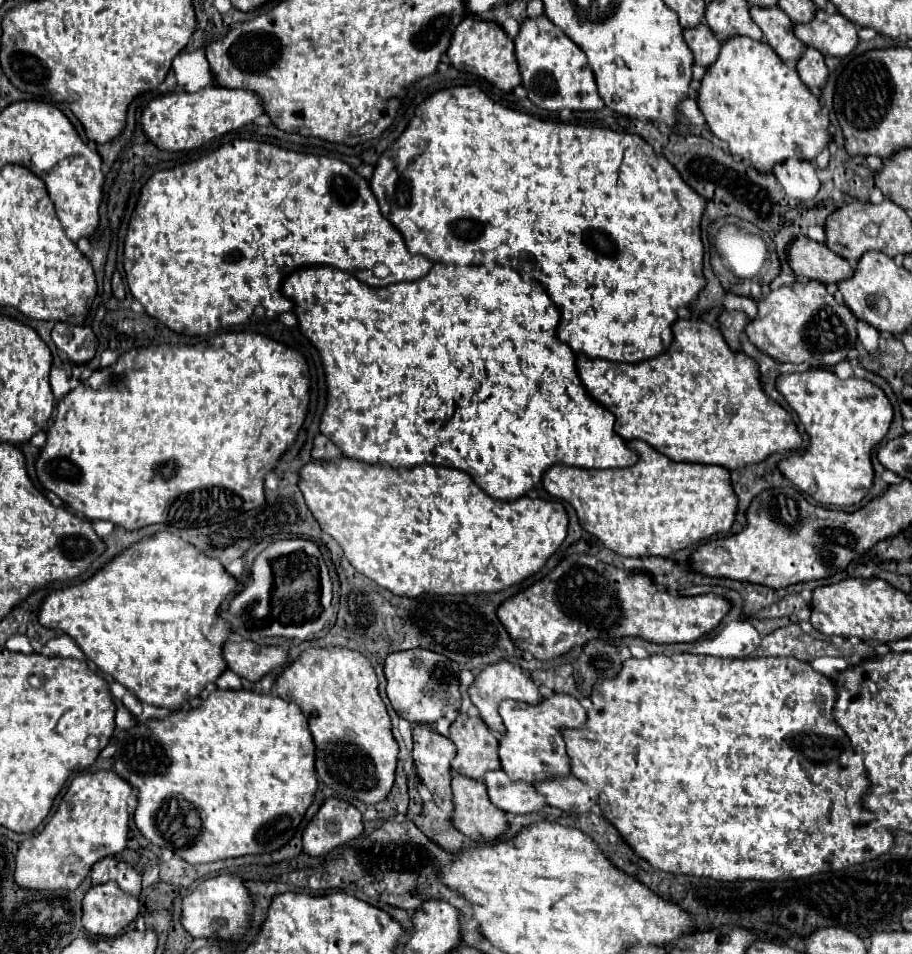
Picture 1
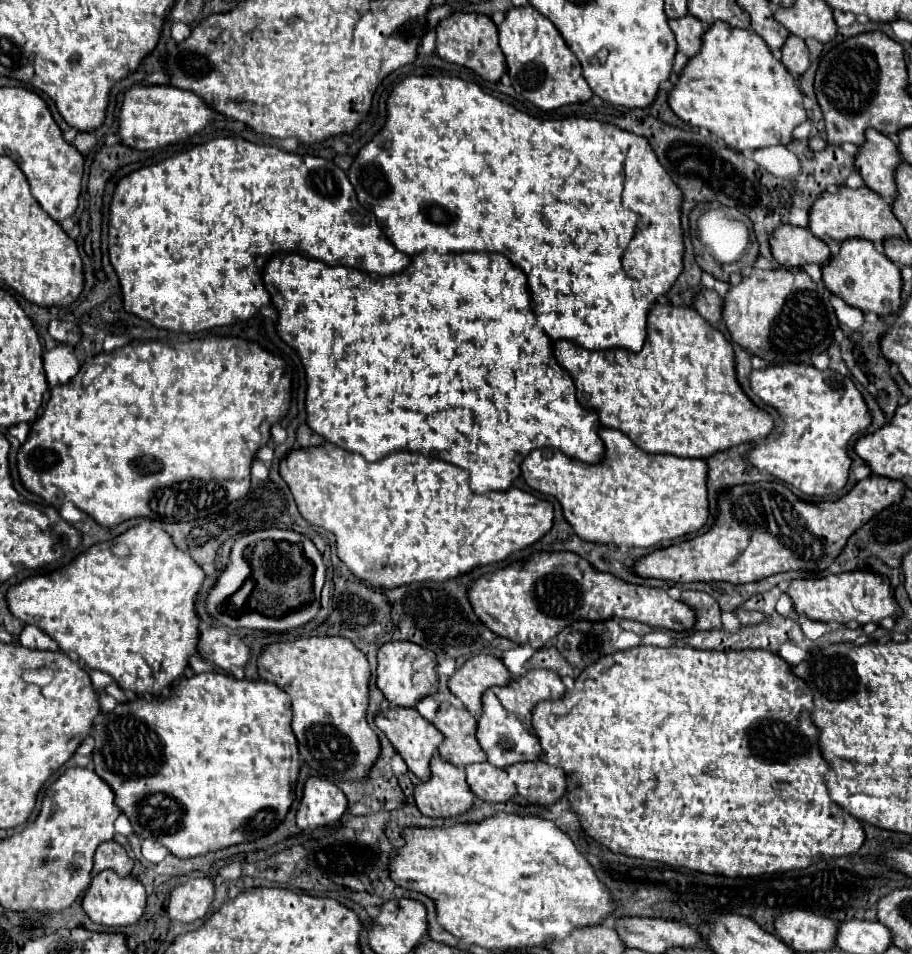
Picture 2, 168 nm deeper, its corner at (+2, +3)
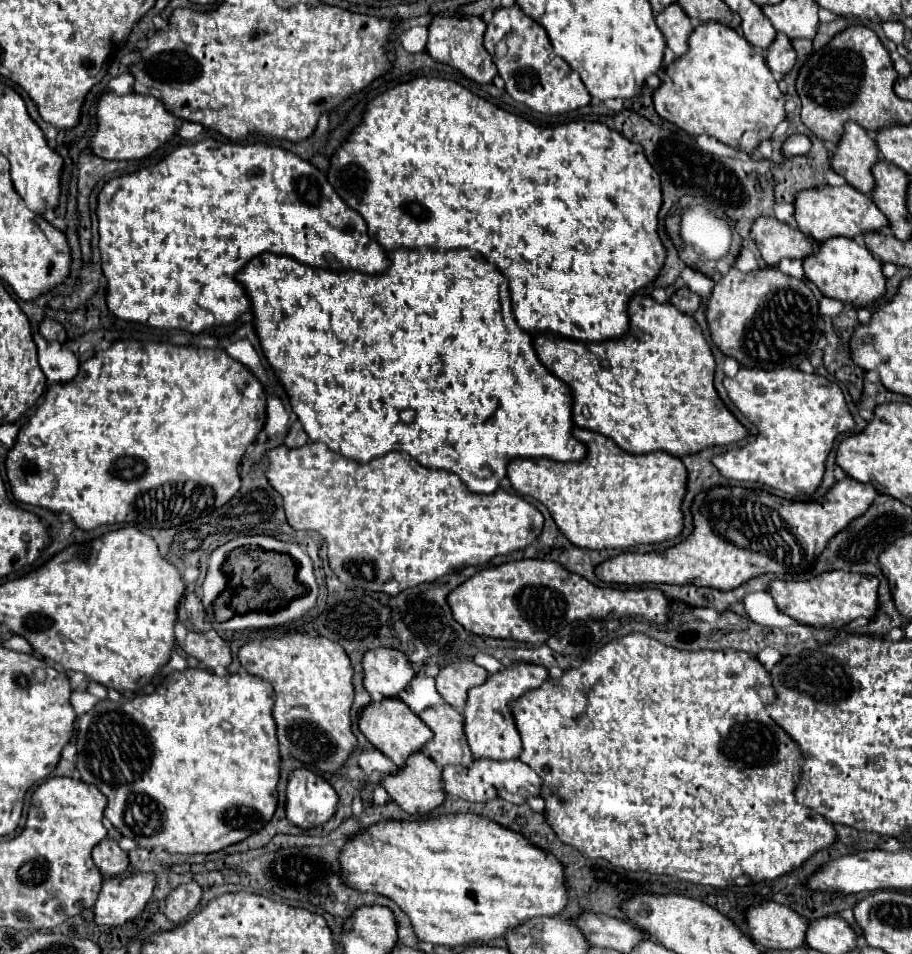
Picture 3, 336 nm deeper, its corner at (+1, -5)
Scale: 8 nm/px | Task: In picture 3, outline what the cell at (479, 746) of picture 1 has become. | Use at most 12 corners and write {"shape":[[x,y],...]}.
{"shape":[[450,704],[420,714],[434,732],[426,752],[440,766],[474,762],[462,714]]}

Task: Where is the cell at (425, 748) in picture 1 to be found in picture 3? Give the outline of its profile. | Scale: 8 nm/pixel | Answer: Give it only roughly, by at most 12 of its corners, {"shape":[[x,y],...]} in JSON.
{"shape":[[398,698],[372,702],[360,730],[396,766],[434,732]]}

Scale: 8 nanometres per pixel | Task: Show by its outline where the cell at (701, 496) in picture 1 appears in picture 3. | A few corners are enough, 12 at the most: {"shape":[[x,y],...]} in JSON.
{"shape":[[580,428],[582,462],[512,460],[580,548],[682,534],[686,466]]}

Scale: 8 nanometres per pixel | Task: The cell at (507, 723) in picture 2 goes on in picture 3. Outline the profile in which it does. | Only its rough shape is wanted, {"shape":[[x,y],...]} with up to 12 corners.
{"shape":[[518,664],[468,690],[474,758],[514,760],[522,740],[510,704],[548,680]]}

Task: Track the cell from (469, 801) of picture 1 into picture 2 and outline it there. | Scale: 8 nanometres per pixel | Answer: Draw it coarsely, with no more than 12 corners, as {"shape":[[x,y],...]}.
{"shape":[[433,756],[415,806],[447,818],[473,806],[465,770]]}

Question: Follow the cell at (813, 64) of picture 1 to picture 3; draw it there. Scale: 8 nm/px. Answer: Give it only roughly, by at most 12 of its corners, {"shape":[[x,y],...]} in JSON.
{"shape":[[778,32],[766,62],[776,76],[796,64],[792,42]]}

